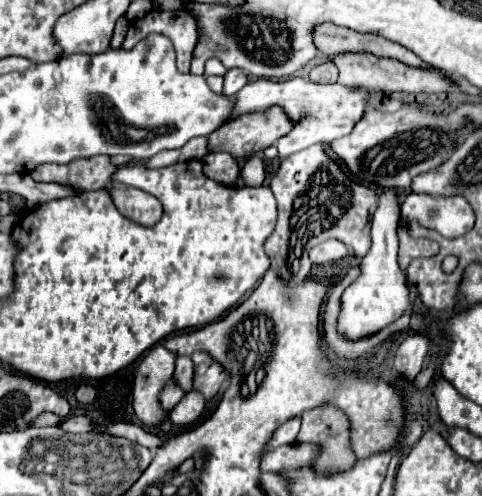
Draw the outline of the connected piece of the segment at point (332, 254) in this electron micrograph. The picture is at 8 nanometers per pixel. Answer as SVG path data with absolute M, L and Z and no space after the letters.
M326 240L326 242L320 242L316 244L312 250L310 250L310 258L314 264L324 264L324 262L336 262L340 258L348 256L348 248L338 242L338 240Z

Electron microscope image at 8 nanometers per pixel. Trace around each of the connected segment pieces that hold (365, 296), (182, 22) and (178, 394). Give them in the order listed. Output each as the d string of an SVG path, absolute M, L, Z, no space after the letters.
M386 190L380 196L380 206L372 220L372 245L360 264L360 276L344 290L338 314L338 332L350 340L362 340L378 334L392 322L404 316L408 310L408 286L406 276L398 268L398 228L400 220L400 204L394 190Z
M152 8L146 16L130 22L128 36L126 36L122 48L124 50L134 48L148 32L162 32L172 40L172 44L176 48L176 56L178 56L178 70L186 74L190 70L192 52L198 42L196 18L188 10Z
M170 378L168 384L164 384L164 388L160 390L160 406L164 408L164 412L170 412L184 396L184 390L180 390L180 386L176 384L174 378Z

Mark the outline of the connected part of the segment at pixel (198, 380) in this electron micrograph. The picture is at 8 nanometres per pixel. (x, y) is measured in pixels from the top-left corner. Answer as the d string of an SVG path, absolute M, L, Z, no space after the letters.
M194 352L194 390L202 392L206 398L212 398L220 386L230 378L228 370L222 368L222 364L218 364L216 360L212 360L212 356L208 356L208 352Z

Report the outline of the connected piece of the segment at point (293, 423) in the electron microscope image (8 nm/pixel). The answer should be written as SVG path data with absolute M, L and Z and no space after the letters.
M299 416L293 417L292 420L286 420L284 424L280 424L280 428L276 430L276 434L272 434L272 440L268 442L268 450L274 450L276 446L282 446L282 444L292 444L298 436L298 430L301 427L301 418Z

